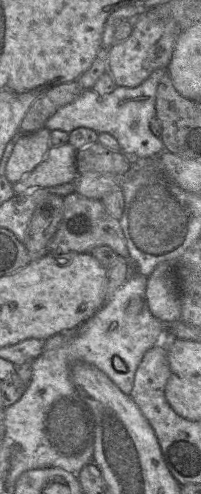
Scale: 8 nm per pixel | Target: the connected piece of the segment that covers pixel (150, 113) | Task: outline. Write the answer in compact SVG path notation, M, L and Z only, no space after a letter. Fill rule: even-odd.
M157 69L136 87L117 86L111 93L98 94L92 89L84 90L74 101L60 107L45 123L44 128L51 131L61 130L67 133L84 127L97 133L109 133L118 141L121 152L134 153L139 159L155 158L164 150L160 137L155 136L149 127L149 121L156 116L155 99L160 78L167 69Z

